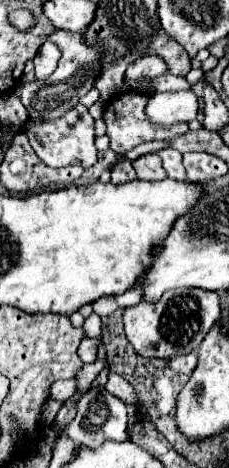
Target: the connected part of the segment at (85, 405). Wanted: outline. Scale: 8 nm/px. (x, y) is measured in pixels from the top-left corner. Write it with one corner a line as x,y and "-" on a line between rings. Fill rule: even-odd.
89,388
77,400
77,416
63,428
63,432
77,444
85,444
89,448
101,446
105,440
125,440
129,424
129,408
117,396
111,396
105,388

